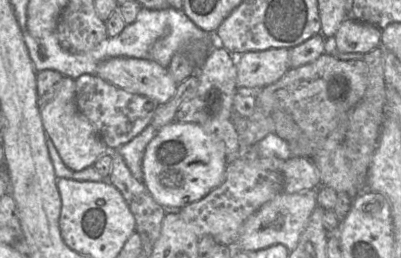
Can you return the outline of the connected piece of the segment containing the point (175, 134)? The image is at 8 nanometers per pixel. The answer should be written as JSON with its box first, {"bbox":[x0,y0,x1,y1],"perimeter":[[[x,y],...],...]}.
{"bbox":[142,121,226,209],"perimeter":[[[174,121],[158,129],[147,145],[142,161],[142,181],[158,204],[165,209],[181,209],[190,203],[199,201],[218,187],[225,179],[226,167],[226,148],[222,140],[206,133],[198,124]]]}

